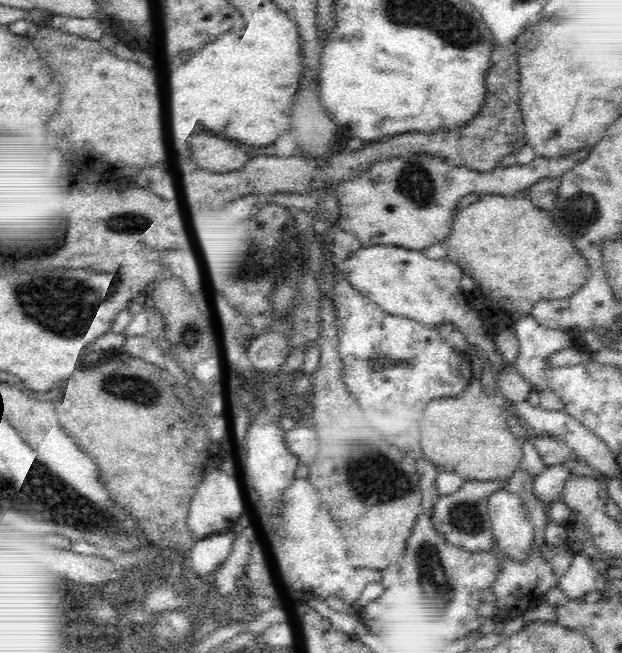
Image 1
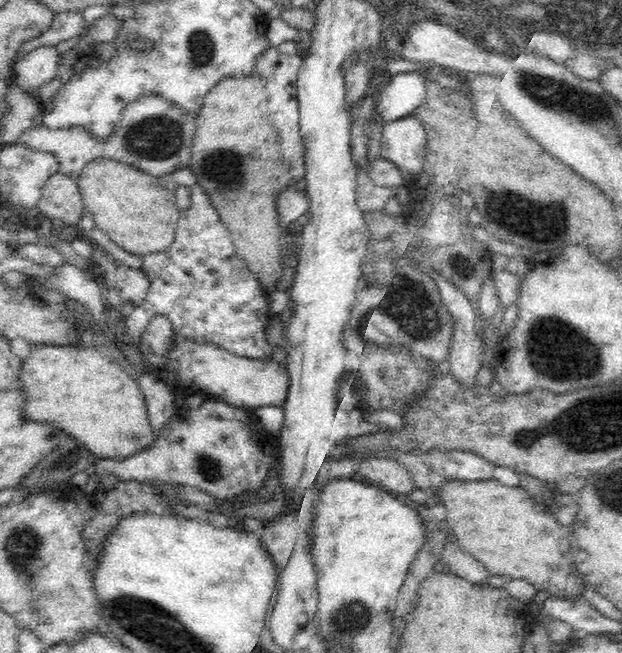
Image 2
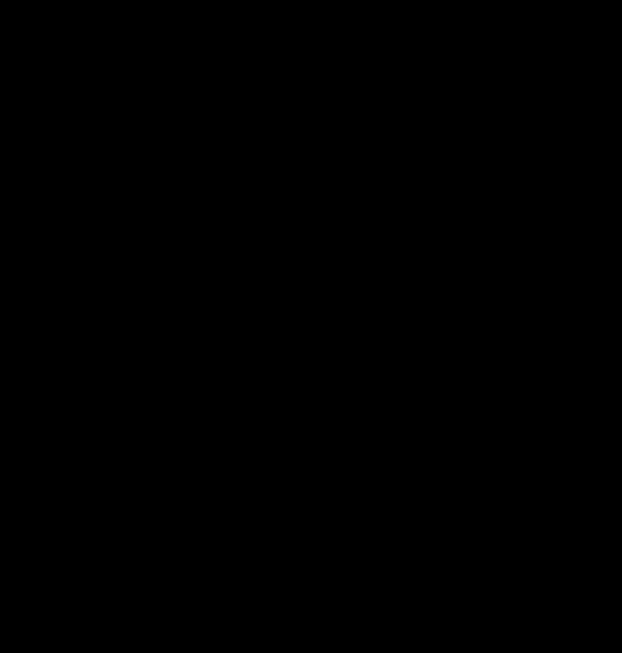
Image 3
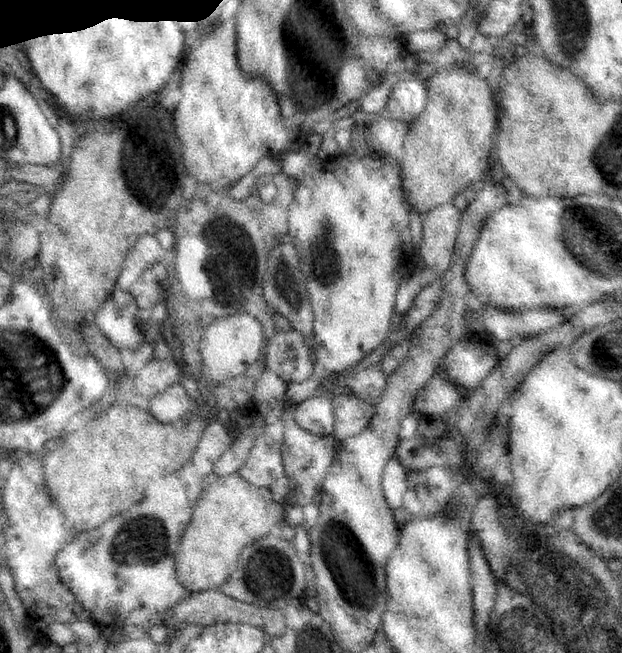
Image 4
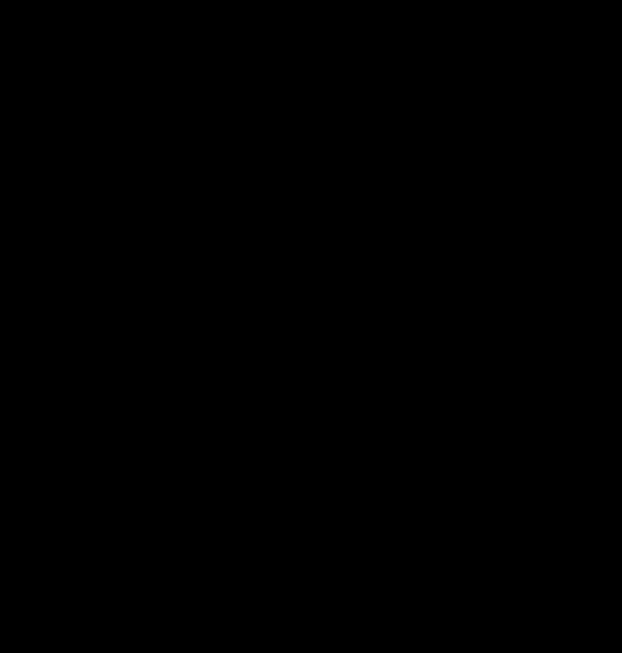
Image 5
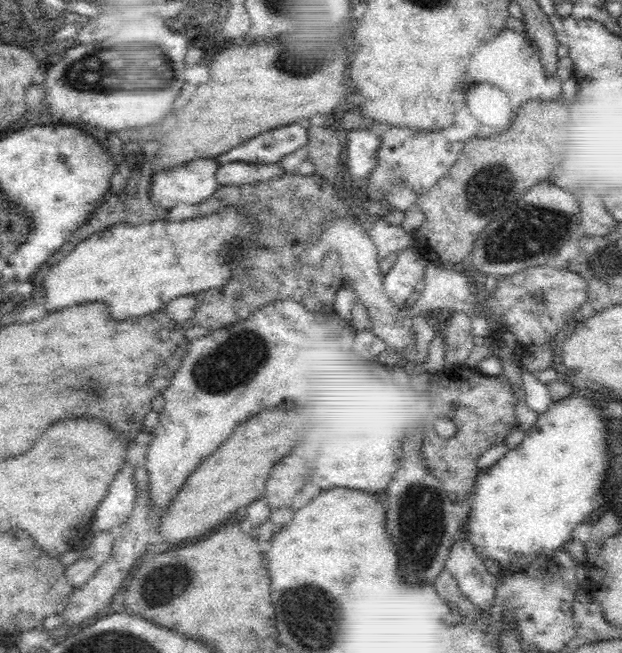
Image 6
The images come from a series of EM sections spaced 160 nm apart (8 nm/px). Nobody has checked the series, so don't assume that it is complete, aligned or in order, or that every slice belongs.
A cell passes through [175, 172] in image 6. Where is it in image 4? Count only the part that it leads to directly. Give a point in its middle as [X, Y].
[147, 250]

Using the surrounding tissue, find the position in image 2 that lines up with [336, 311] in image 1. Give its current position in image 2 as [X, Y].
[265, 343]

